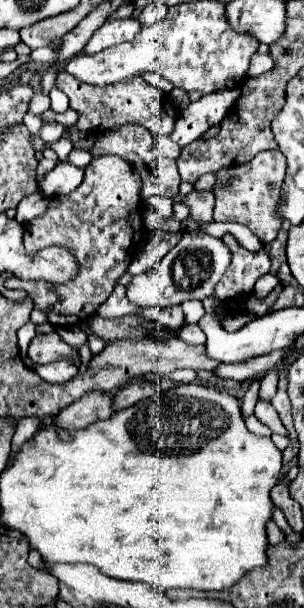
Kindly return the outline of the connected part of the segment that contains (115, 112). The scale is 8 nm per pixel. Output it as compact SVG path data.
M61 70L55 86L61 88L69 96L69 106L79 114L75 128L81 132L103 132L103 130L123 126L123 124L145 126L151 134L169 134L173 128L173 118L153 108L157 106L153 104L153 86L149 86L141 76L129 78L125 82L109 84L109 86L91 86L91 84L79 82L77 78Z

